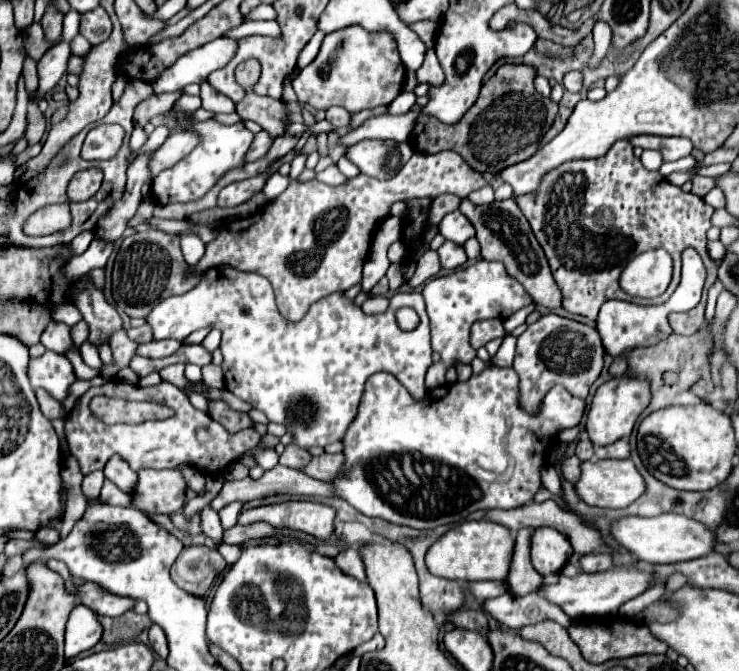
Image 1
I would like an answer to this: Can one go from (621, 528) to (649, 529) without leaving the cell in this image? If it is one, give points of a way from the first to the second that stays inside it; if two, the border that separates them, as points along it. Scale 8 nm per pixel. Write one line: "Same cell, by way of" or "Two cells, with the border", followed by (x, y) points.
Same cell, by way of (635, 529)

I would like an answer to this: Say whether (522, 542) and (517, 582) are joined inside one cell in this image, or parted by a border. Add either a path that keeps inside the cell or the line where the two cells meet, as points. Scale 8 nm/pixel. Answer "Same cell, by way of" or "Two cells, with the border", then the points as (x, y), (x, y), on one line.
Same cell, by way of (522, 562)

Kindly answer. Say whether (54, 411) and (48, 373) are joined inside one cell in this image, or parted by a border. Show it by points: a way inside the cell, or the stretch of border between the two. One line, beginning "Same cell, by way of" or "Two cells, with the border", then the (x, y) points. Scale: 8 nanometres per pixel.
Two cells, with the border (35, 389), (43, 388), (44, 390), (47, 390), (53, 399), (56, 399), (58, 402), (62, 403)

